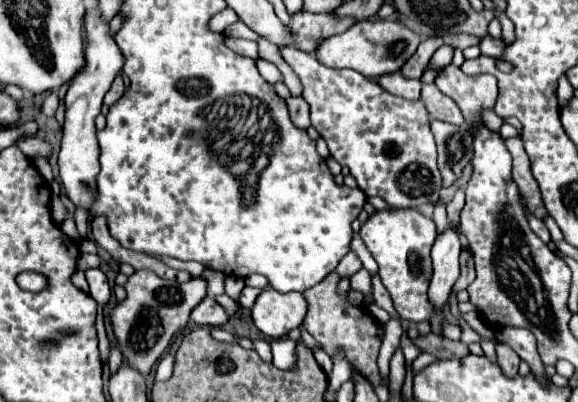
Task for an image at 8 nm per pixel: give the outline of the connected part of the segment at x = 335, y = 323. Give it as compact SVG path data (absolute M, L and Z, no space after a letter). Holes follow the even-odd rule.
M331 272L323 282L309 288L307 292L303 292L303 296L307 300L307 316L303 320L303 326L323 346L323 350L329 356L335 354L339 348L343 348L349 364L355 370L363 372L363 376L367 376L373 386L379 386L383 382L383 378L381 378L379 368L377 368L377 354L379 354L381 340L385 334L385 324L377 322L375 316L371 312L367 312L365 308L361 312L359 306L353 306L349 302L347 294L341 294L337 290L339 280L341 280L339 274ZM377 338L379 338L379 344L377 344Z

